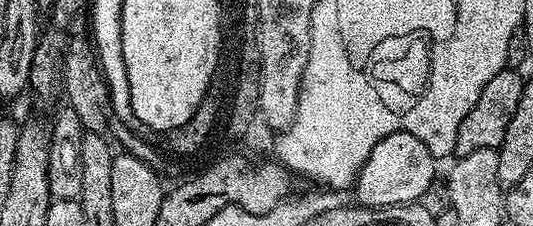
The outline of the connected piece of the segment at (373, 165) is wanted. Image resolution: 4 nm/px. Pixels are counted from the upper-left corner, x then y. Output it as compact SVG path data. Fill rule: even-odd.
M394 133L381 139L381 143L373 147L369 159L365 159L355 179L354 196L360 206L370 209L418 202L426 195L435 177L435 165L436 157L429 151L429 147L425 147L425 143L421 143L421 139L417 139L417 135Z

